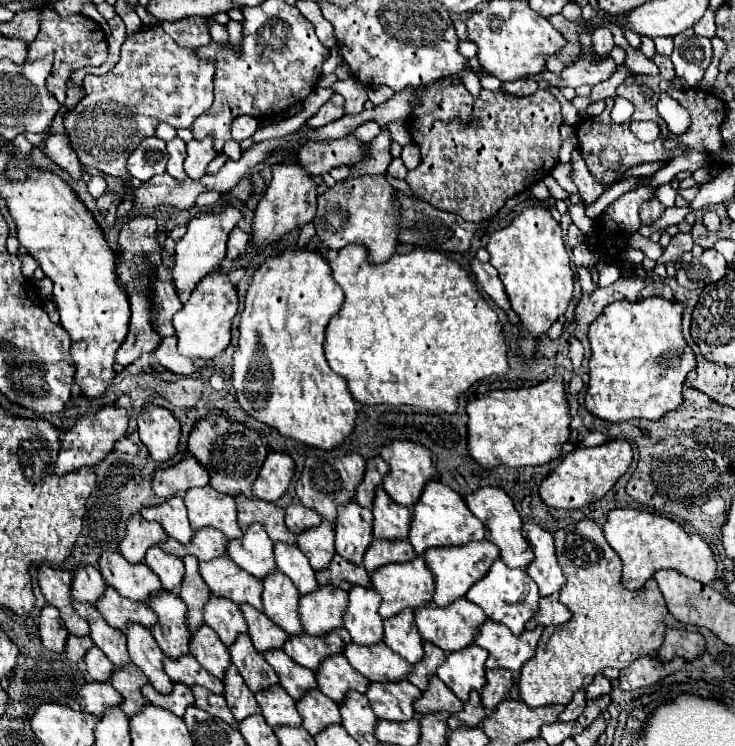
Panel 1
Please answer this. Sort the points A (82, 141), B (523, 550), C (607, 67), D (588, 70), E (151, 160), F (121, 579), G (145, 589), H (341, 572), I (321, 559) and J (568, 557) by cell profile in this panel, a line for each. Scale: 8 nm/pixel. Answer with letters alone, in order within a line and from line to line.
A
B
C D
E
F G
H
I
J

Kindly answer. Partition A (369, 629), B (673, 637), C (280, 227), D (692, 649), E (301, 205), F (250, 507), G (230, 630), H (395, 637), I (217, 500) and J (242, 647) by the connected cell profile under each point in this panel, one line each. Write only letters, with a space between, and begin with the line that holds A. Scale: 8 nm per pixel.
A
B D
C E
F
G
H
I
J

